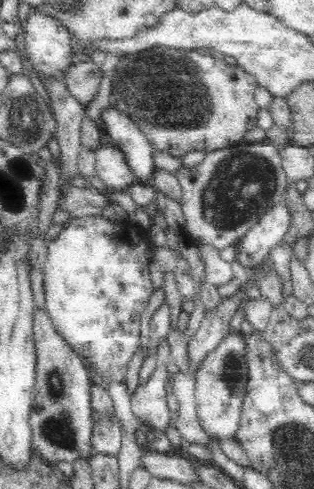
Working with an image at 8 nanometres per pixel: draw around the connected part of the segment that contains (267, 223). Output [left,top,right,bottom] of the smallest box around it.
[233,204,288,269]

